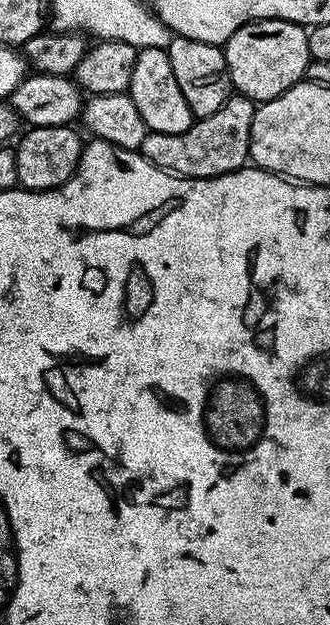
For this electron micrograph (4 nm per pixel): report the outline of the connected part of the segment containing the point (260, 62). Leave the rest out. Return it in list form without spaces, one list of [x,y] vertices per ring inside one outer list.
[[[257,19],[255,23],[245,23],[230,40],[224,44],[226,64],[230,74],[230,86],[237,94],[246,95],[255,104],[266,103],[270,99],[280,97],[280,93],[303,82],[306,66],[312,62],[308,53],[307,28],[300,23],[289,23],[283,19]]]

